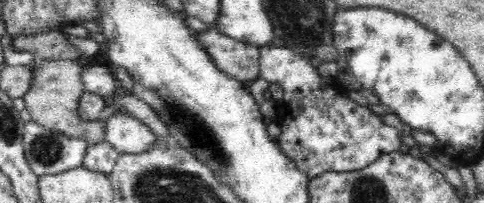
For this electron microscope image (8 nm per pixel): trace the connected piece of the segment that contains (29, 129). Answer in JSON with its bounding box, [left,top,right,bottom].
[23,120,87,174]

